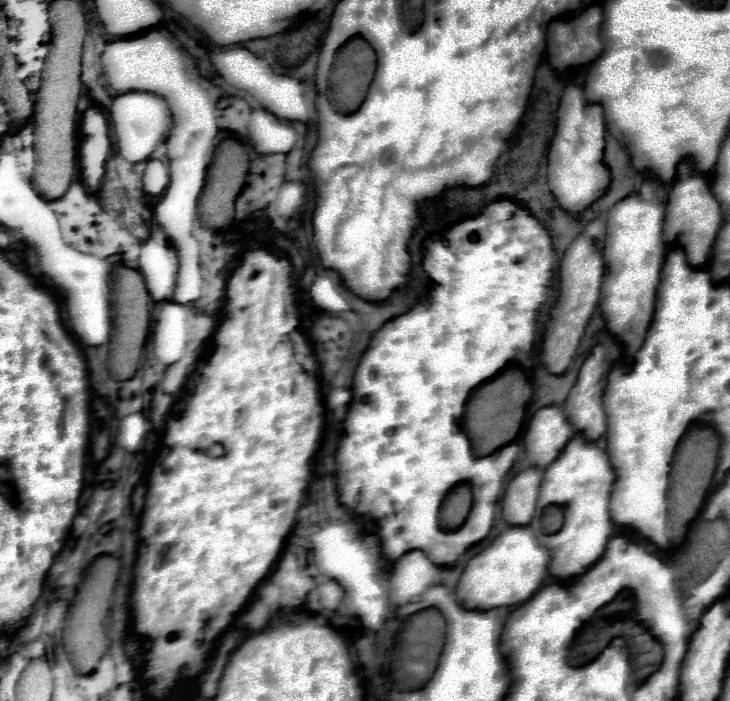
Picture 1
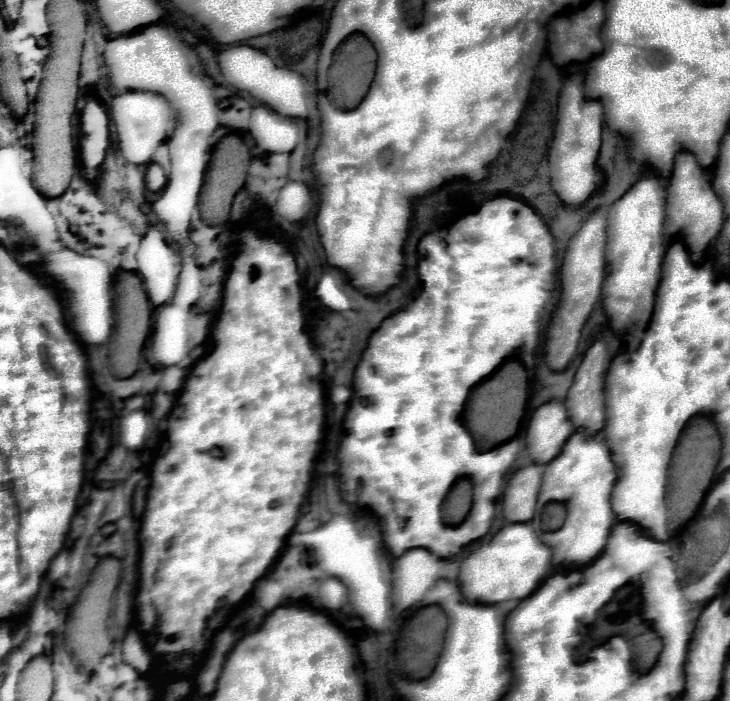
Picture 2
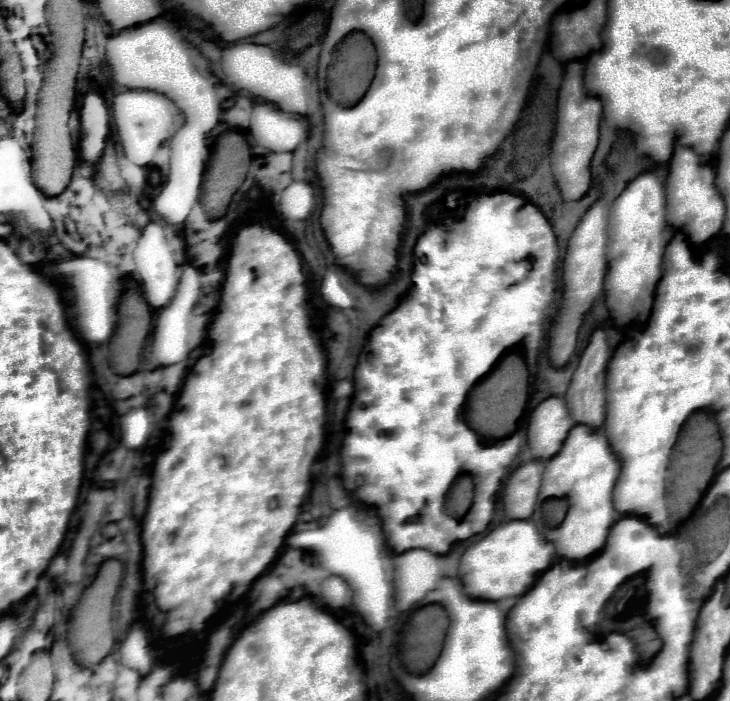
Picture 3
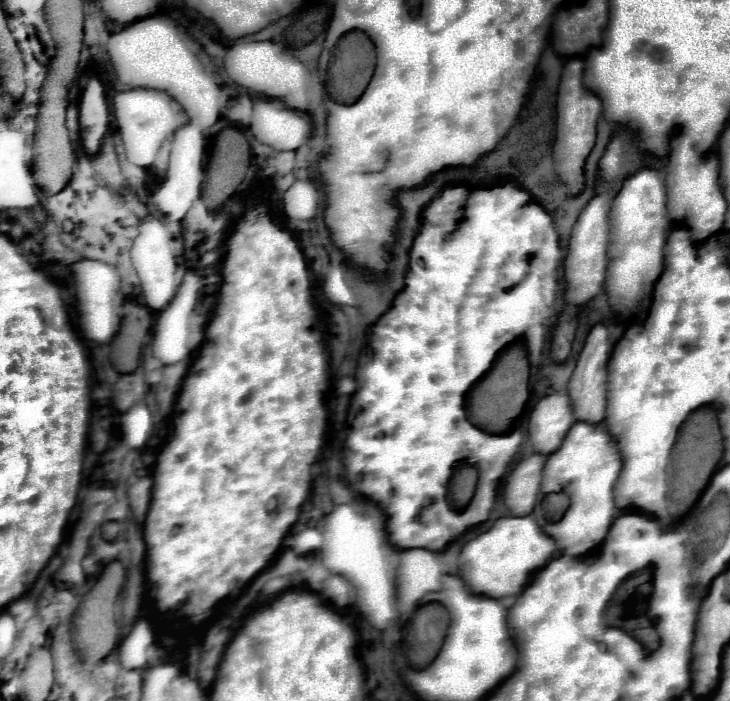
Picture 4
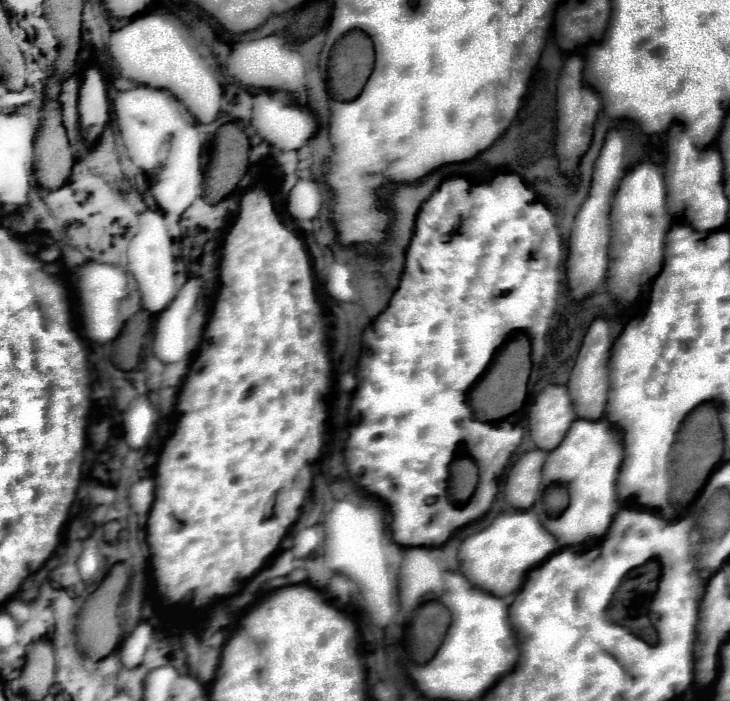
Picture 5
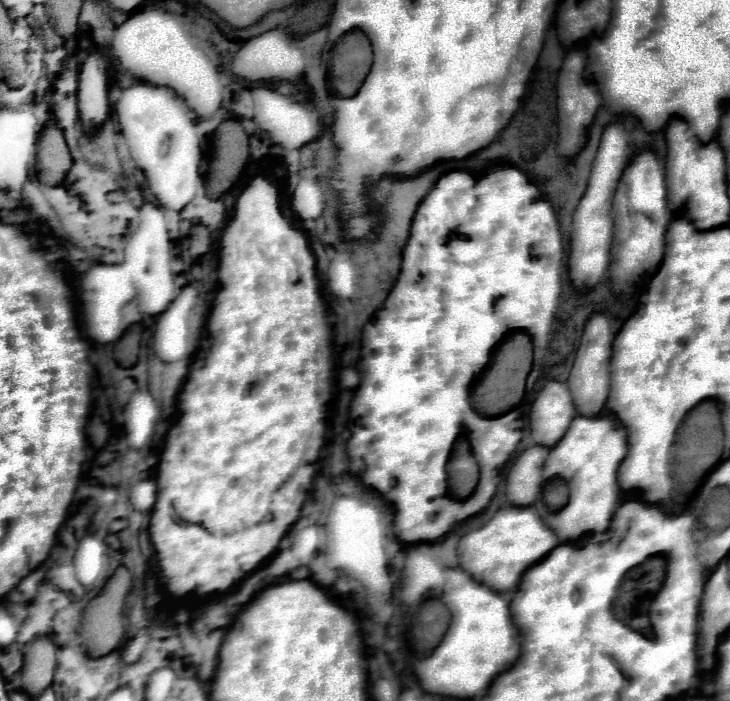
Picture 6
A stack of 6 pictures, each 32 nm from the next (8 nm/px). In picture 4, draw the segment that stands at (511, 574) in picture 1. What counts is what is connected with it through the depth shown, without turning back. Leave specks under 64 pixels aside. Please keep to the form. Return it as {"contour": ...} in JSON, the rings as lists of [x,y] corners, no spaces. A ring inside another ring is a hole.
{"contour":[[[534,516],[524,518],[500,518],[494,526],[480,536],[472,538],[458,558],[460,578],[472,588],[472,592],[484,592],[484,596],[516,596],[520,594],[528,580],[532,580],[532,572],[544,568],[556,554],[556,544],[550,536],[546,536]]]}

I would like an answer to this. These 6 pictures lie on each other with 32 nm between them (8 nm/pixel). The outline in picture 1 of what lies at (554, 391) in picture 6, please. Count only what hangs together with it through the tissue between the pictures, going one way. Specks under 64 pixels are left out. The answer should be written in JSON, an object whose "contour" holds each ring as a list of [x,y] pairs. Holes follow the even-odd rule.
{"contour":[[[560,406],[540,408],[528,426],[524,436],[526,456],[530,466],[546,468],[564,450],[564,444],[572,438],[572,426]]]}

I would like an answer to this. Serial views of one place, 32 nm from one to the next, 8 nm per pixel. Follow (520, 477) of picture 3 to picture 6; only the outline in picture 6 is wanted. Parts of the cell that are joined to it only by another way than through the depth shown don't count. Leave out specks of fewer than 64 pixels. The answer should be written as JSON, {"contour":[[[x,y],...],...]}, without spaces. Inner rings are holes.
{"contour":[[[532,446],[524,450],[506,476],[506,498],[510,504],[534,504],[542,490],[542,464],[548,448]]]}

